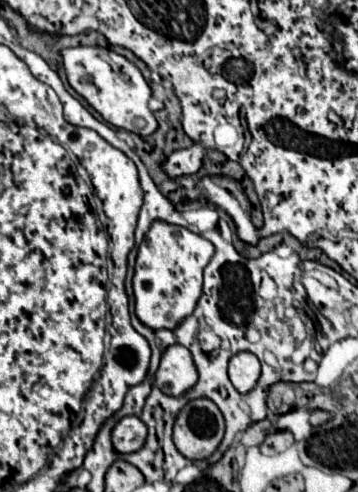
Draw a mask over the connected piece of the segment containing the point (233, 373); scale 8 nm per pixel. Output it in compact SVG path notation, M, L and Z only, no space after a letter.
M248 351L234 355L234 359L230 359L230 365L228 365L228 377L238 393L242 393L242 395L250 393L260 379L258 357Z

